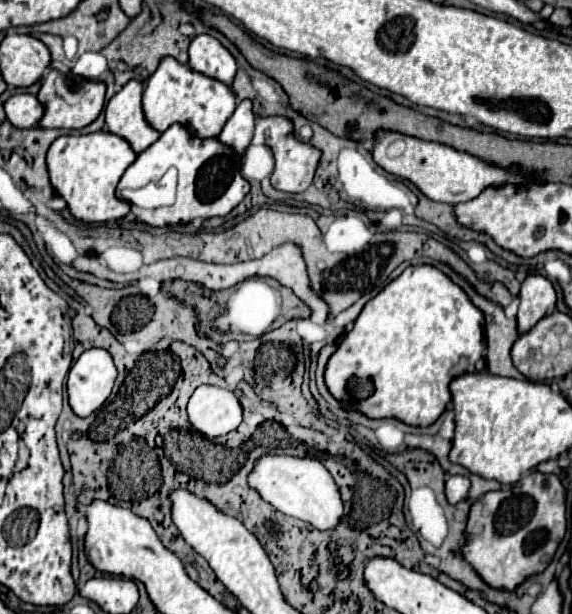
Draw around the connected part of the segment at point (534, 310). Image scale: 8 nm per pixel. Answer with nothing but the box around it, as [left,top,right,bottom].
[518,275,556,333]

